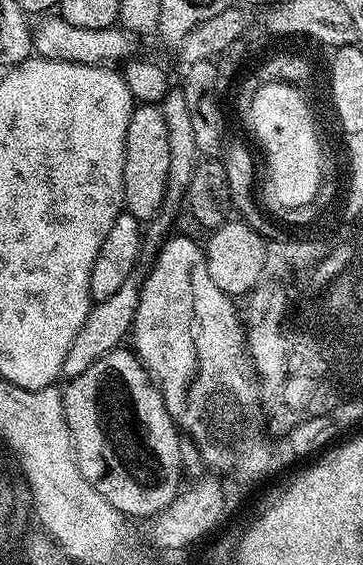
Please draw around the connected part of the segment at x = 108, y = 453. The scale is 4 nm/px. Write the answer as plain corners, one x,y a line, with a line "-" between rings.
121,347
102,355
94,367
65,385
64,414
82,475
125,517
155,517
182,488
178,455
182,433
166,411
152,374
131,348

